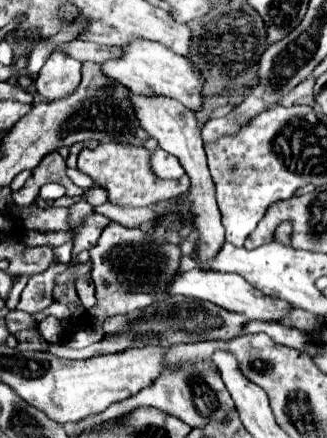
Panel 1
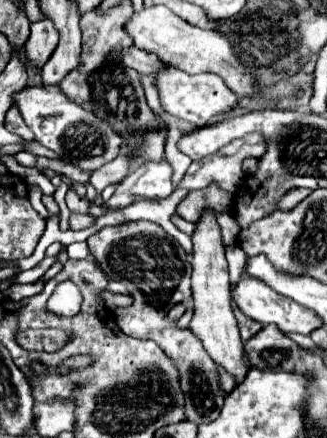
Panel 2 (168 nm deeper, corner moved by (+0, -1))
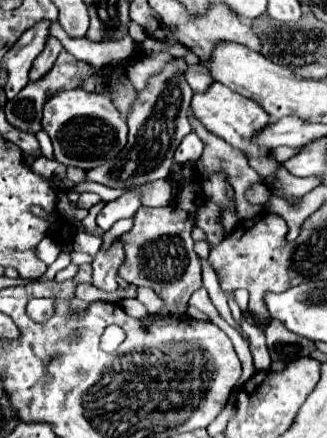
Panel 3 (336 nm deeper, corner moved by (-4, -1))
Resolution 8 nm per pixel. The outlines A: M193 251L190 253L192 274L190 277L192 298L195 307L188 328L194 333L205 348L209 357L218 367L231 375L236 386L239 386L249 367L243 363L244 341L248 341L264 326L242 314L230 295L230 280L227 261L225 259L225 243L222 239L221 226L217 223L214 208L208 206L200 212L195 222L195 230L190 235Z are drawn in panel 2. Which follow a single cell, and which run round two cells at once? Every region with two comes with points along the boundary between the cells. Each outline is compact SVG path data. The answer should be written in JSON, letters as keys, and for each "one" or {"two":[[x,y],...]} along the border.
{"A":{"two":[[232,302],[232,313],[236,320],[239,335],[244,340]]}}

